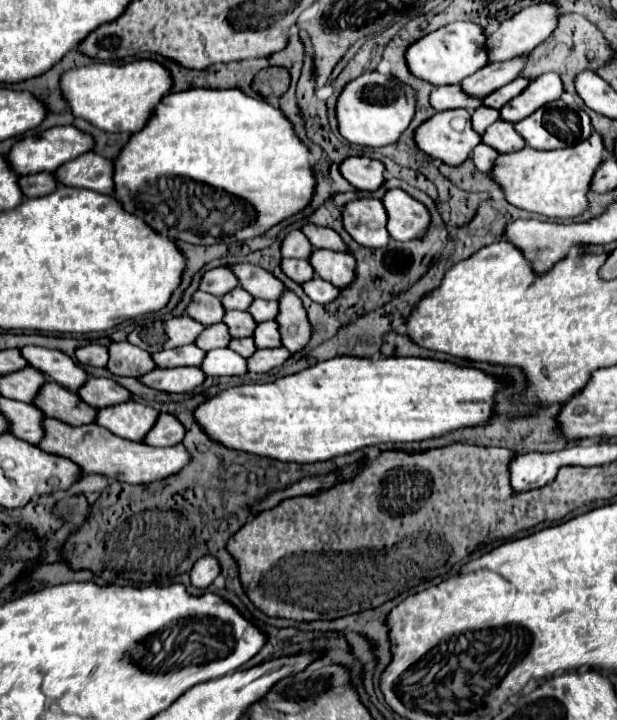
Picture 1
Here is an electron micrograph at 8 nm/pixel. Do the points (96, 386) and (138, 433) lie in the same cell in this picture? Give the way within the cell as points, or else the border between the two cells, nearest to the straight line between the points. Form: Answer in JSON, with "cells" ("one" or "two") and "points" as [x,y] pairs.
{"cells":"two","points":[[99,409],[105,407],[114,407],[115,405],[120,405],[121,403],[126,403],[127,401],[135,399]]}

